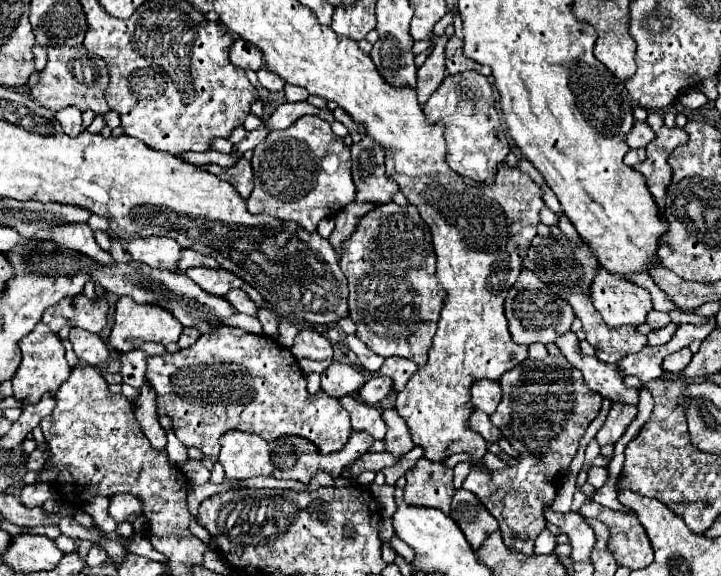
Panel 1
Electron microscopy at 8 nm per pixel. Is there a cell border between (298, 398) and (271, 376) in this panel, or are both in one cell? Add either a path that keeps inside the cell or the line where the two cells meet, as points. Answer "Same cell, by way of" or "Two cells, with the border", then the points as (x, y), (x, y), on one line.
Same cell, by way of (279, 391)

